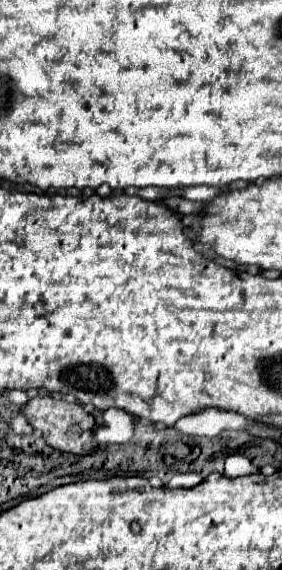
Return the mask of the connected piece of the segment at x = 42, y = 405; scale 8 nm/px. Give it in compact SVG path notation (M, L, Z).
M36 396L30 398L24 406L24 416L28 424L36 430L40 430L46 438L46 442L62 452L72 452L72 454L90 454L98 448L98 444L92 438L92 428L94 428L94 416L88 414L82 406L74 402L66 402L62 398L52 398L52 396Z

